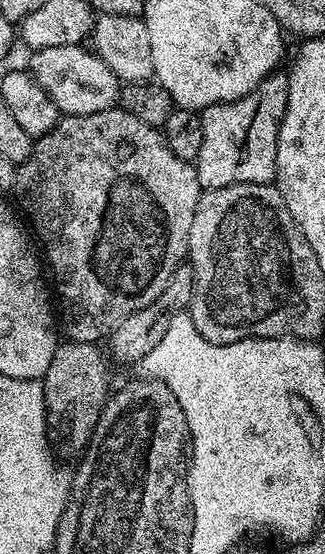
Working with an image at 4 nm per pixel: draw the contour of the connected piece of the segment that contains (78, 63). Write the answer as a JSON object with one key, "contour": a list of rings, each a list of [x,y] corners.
{"contour":[[[79,45],[50,46],[37,49],[28,65],[29,71],[44,86],[44,90],[56,102],[59,113],[68,116],[96,114],[100,110],[115,107],[120,100],[120,81],[97,54],[82,50]]]}

